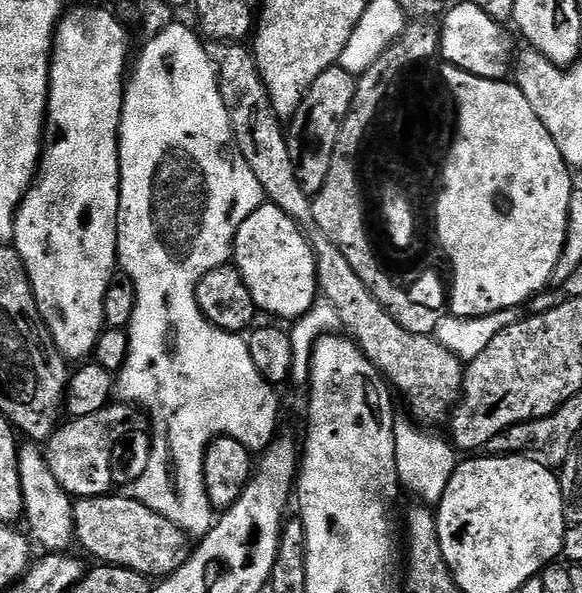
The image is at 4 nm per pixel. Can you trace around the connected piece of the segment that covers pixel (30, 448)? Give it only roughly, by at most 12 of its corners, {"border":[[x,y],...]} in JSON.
{"border":[[21,445],[24,515],[54,554],[78,542],[74,499],[39,445]]}

